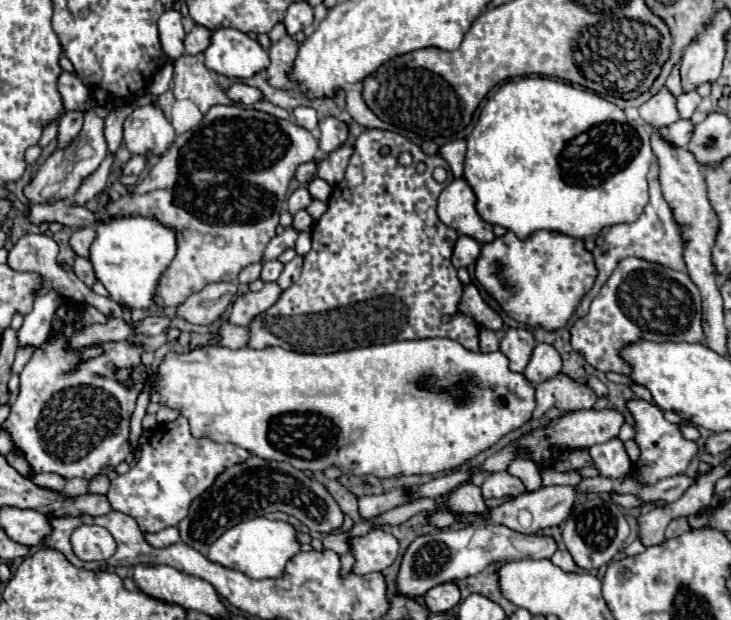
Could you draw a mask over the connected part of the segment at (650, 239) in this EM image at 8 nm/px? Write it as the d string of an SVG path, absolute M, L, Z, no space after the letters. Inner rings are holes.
M653 163L651 171L649 171L649 177L647 177L649 179L649 197L651 197L651 201L645 205L645 209L637 217L637 221L631 223L631 225L611 225L609 231L603 237L603 245L593 249L593 257L595 257L595 265L597 265L599 275L597 275L597 281L595 281L593 289L583 297L581 305L577 307L577 313L575 313L577 317L587 315L591 301L601 291L605 281L611 277L611 273L615 269L615 263L623 261L625 257L639 257L639 259L645 259L645 261L651 261L651 263L657 263L657 265L663 265L663 267L669 267L669 269L675 269L675 271L685 271L681 229L679 229L679 225L673 217L673 211L671 211L669 203L663 199L657 175L659 175L659 165Z

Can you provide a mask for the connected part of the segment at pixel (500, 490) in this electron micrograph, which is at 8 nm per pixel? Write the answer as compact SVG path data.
M499 471L499 473L491 473L489 479L483 483L481 487L483 497L485 499L501 499L505 495L523 495L525 493L525 485L521 483L521 479L509 475L507 471Z

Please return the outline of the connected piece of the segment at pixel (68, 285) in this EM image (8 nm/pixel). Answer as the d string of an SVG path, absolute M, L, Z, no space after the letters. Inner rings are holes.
M25 235L25 237L21 237L15 245L13 245L13 249L9 251L9 261L7 261L7 265L11 267L11 269L15 269L15 271L37 271L37 273L41 273L55 289L59 289L61 291L61 295L65 295L65 299L73 299L73 301L77 301L77 303L89 303L89 305L93 305L97 311L101 311L105 317L109 317L109 319L113 319L113 317L121 317L121 307L113 301L113 299L109 299L109 297L99 297L97 293L93 293L83 281L79 281L79 285L73 285L73 273L69 273L69 271L65 271L63 267L59 267L57 265L57 253L59 253L59 245L55 243L55 239L53 237L47 237L47 235Z

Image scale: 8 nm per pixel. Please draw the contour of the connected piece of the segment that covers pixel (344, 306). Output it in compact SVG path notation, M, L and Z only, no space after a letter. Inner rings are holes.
M365 129L353 145L345 179L331 193L329 209L313 225L313 247L303 257L301 277L281 293L275 305L259 313L249 323L247 347L265 349L275 345L295 349L297 353L335 353L399 339L447 337L469 351L479 351L479 325L471 317L457 313L463 285L457 279L457 269L451 265L451 253L459 235L455 229L443 225L435 211L437 197L451 179L451 169L443 157L425 155L415 143L399 133ZM383 145L391 147L391 155L381 157L379 149ZM403 151L413 155L413 163L409 167L399 163L399 155ZM419 161L427 165L425 173L417 173L415 165ZM435 167L447 169L449 179L445 183L437 183L433 179Z

